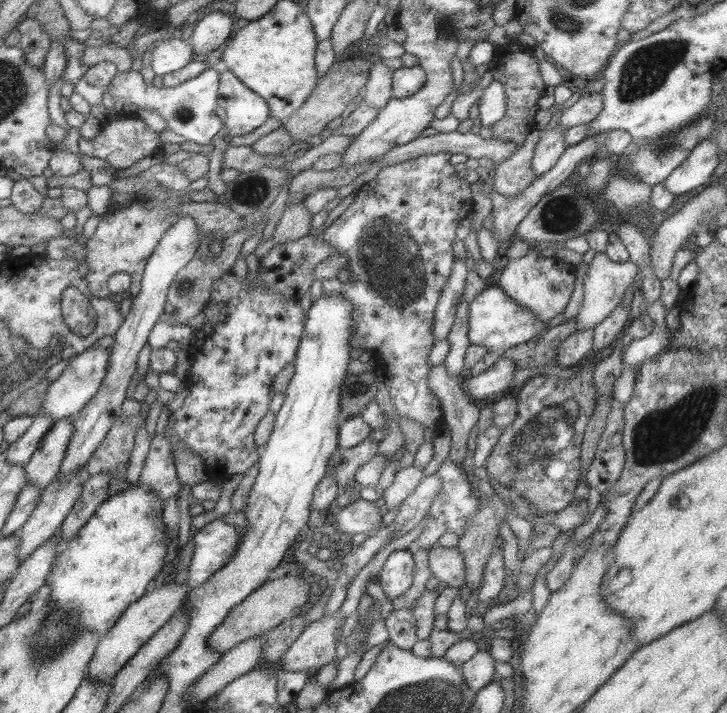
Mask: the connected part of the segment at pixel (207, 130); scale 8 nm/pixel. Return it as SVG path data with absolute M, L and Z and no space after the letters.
M207 66L198 75L184 80L173 88L156 88L152 83L145 83L139 71L133 69L129 69L129 71L118 70L110 82L105 92L111 95L120 110L123 111L127 108L127 105L133 104L136 109L156 112L158 116L163 118L166 129L182 136L186 141L191 141L197 145L207 145L215 134L220 133L224 126L222 121L214 114L214 109L218 106L216 99L219 72L211 66Z

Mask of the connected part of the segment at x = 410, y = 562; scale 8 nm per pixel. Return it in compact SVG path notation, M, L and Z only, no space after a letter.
M408 549L388 554L378 573L378 583L385 597L391 602L411 587L414 576L414 560Z

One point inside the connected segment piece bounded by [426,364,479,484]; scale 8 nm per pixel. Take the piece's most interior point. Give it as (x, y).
(459, 413)

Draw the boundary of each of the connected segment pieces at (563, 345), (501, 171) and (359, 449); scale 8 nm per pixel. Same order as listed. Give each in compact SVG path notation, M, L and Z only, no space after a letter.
M593 328L576 330L557 345L555 364L560 368L573 368L587 356L591 349Z
M537 129L531 130L524 143L518 146L508 157L494 165L492 171L492 190L507 198L511 198L531 185L534 178L530 172L530 161L534 147L539 138Z
M369 434L365 440L351 448L335 447L327 461L324 476L333 478L341 491L349 490L355 484L353 476L359 470L359 466L363 466L376 454L378 442Z

